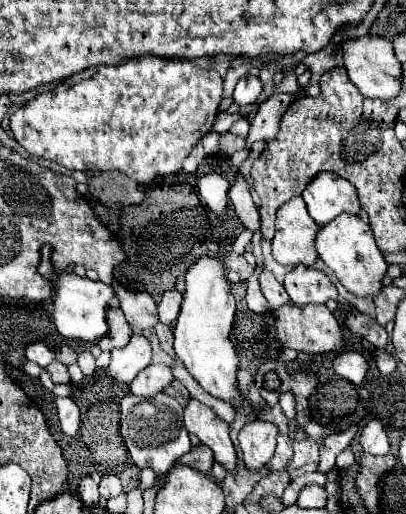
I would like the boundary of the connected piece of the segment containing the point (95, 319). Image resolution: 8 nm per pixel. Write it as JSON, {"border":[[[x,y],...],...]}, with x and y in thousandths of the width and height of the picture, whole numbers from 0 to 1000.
{"border":[[[126,481],[101,484],[101,512],[94,518],[94,529],[111,535],[135,551],[135,578],[131,578],[131,625],[140,644],[155,656],[175,660],[204,660],[204,663],[244,663],[264,648],[264,601],[268,586],[283,578],[278,558],[249,551],[249,547],[224,547],[214,539],[190,539],[185,531],[150,531],[140,535],[131,527],[131,514],[123,506]]]}

